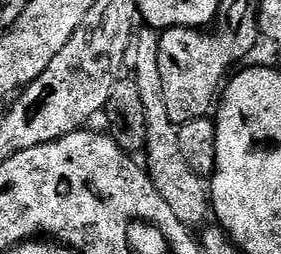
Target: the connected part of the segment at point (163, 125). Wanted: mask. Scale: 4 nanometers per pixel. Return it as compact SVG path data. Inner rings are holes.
M143 29L138 32L133 43L133 61L135 57L135 72L133 78L141 89L141 97L147 110L147 141L145 144L145 170L151 176L153 185L169 201L173 213L188 229L199 229L208 222L211 192L209 183L204 176L197 174L185 159L181 151L179 124L169 117L169 109L165 105L165 93L161 83L161 61L159 60L160 32L155 29Z

